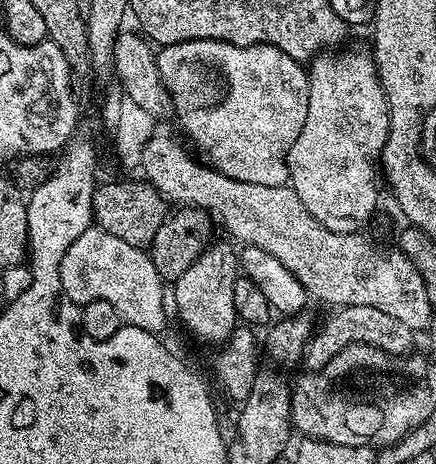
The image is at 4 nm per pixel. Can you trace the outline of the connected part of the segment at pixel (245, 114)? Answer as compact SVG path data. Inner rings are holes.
M182 40L176 44L165 44L158 49L155 61L157 70L161 74L161 82L165 86L169 97L170 107L173 109L173 116L179 119L179 124L183 127L183 132L204 152L206 159L212 168L219 172L224 172L229 178L237 182L253 182L257 186L281 186L287 184L289 173L287 170L287 155L297 142L301 130L305 126L305 118L309 114L309 94L311 93L312 81L307 80L307 72L300 61L295 60L289 54L277 50L277 46L272 44L254 44L253 46L237 46L224 40Z

